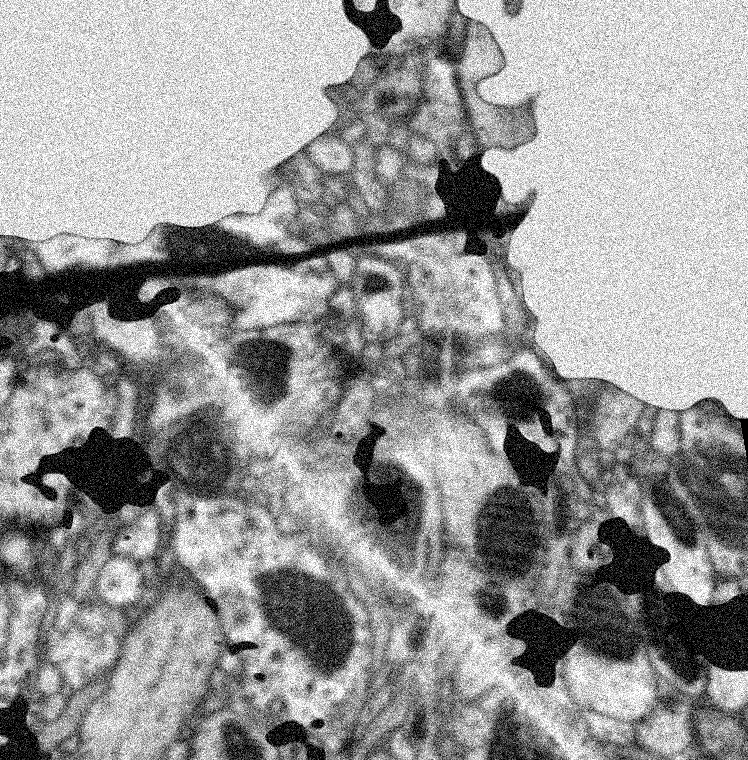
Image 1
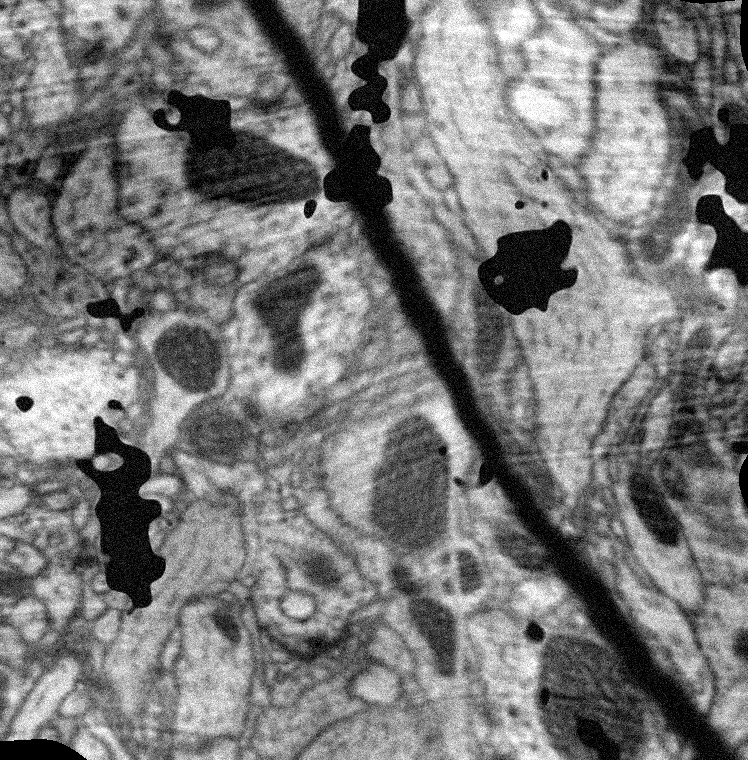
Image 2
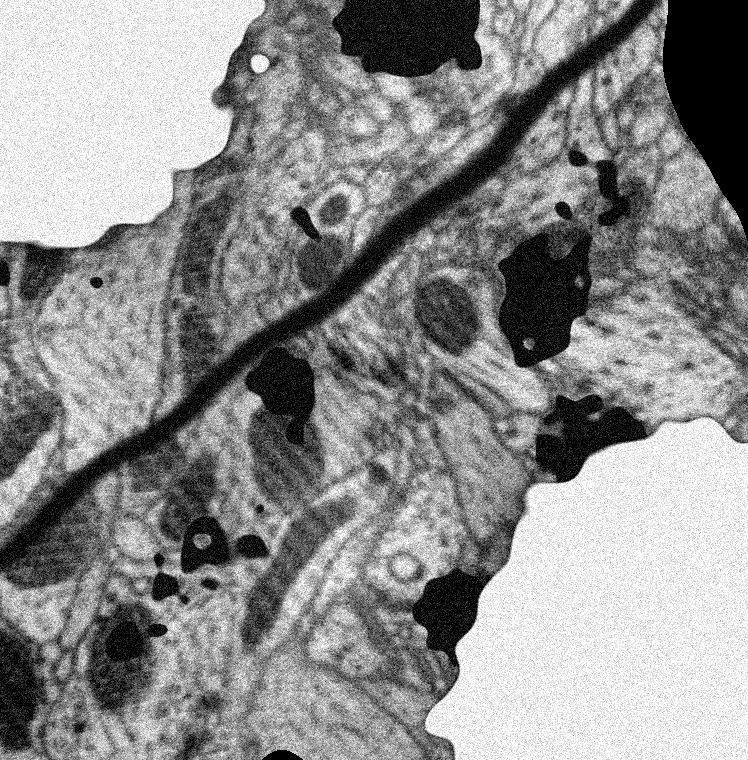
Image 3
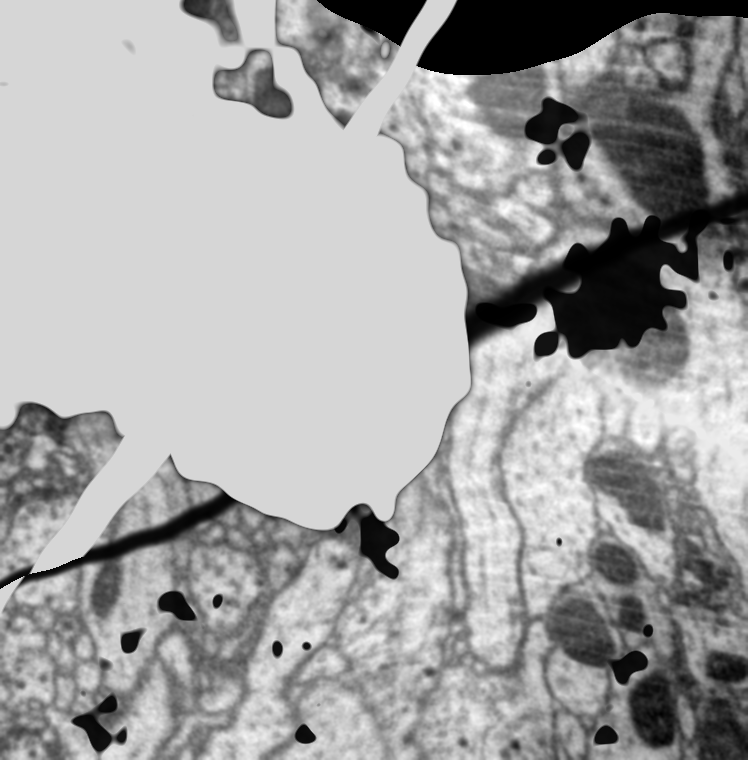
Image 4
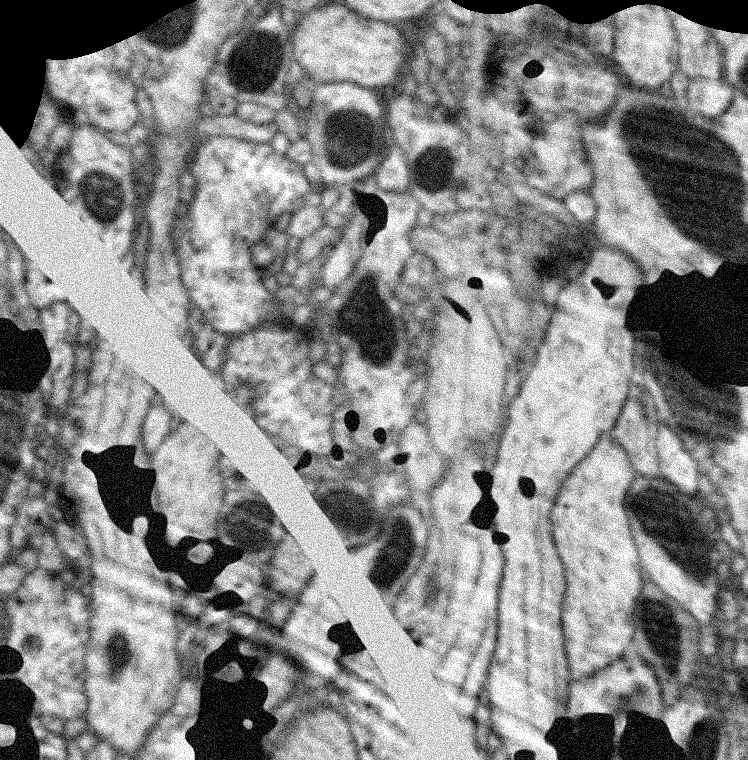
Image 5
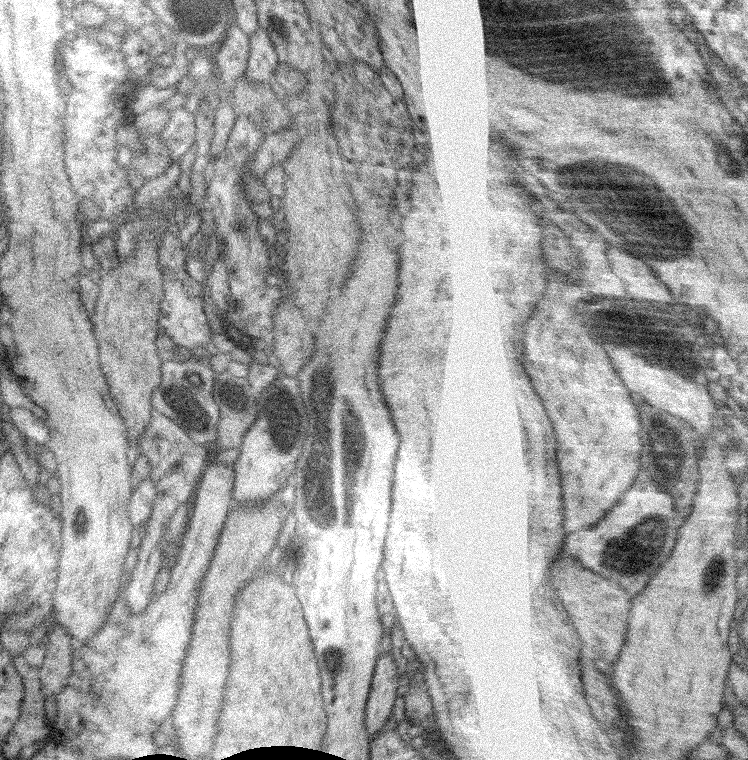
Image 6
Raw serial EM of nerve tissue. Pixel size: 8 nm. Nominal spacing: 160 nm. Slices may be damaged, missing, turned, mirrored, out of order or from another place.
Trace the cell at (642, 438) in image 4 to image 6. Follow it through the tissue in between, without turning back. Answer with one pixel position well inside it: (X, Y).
(645, 282)

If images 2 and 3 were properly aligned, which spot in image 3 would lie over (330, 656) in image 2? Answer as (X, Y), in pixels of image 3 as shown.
(367, 627)

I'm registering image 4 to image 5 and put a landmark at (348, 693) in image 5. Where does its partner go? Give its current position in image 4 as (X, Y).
(343, 638)

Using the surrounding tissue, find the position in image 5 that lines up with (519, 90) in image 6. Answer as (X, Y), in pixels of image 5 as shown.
(649, 219)

